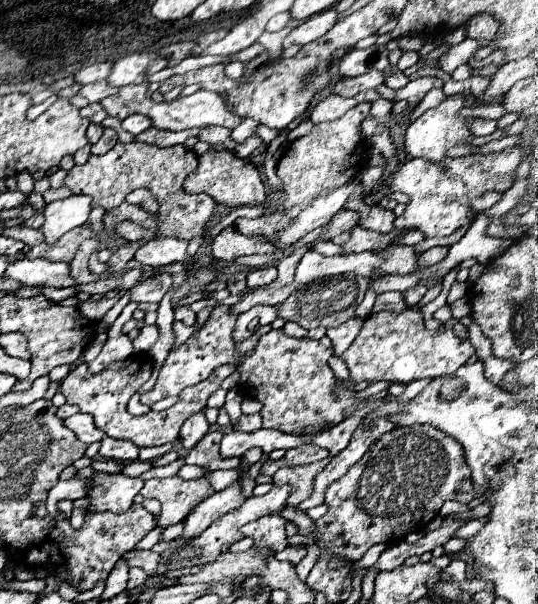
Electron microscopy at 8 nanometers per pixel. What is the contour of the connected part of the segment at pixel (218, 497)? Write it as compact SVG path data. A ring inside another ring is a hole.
M230 485L224 491L214 493L184 519L184 531L180 537L176 537L176 541L190 541L190 539L198 537L214 521L218 521L228 511L240 507L242 503L244 503L244 499L240 493L240 485Z

